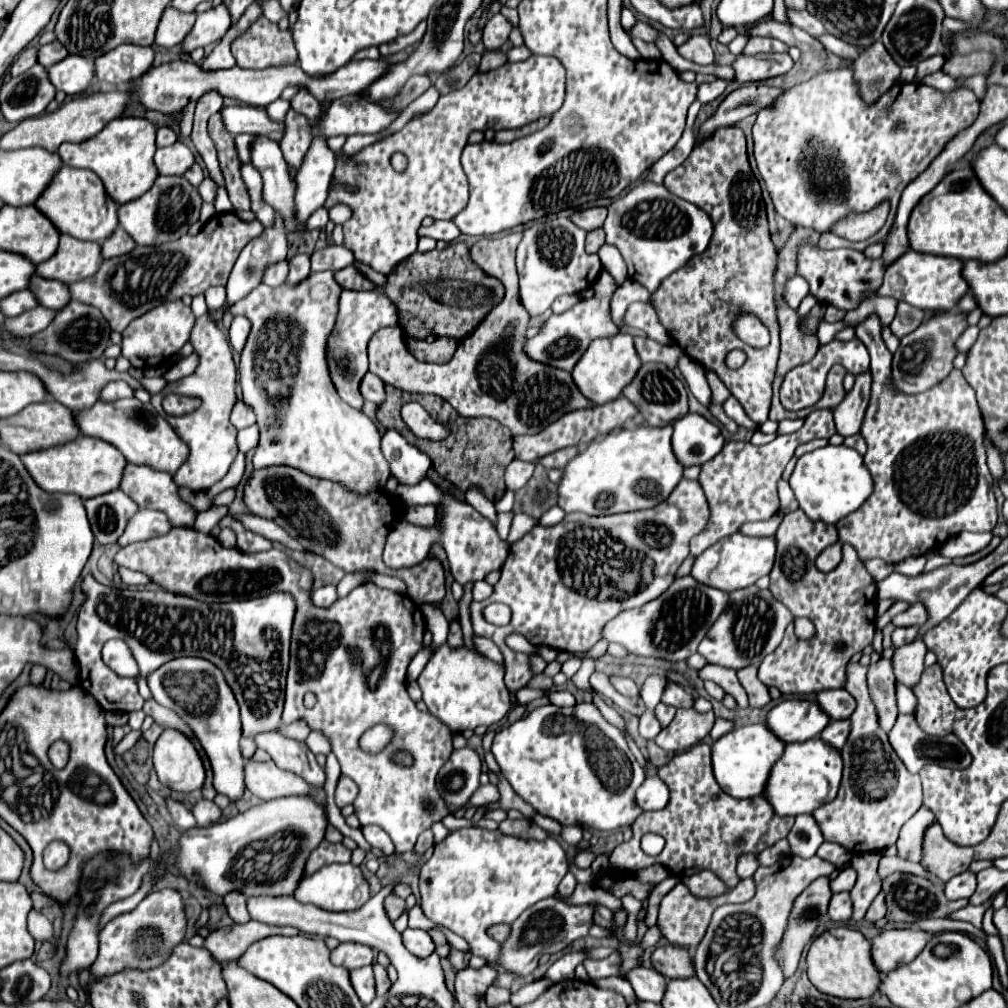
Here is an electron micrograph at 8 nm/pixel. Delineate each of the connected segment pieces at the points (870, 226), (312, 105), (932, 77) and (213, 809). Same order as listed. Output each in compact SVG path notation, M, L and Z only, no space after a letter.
M882 203L872 211L840 219L832 227L832 231L848 241L864 241L882 229L882 225L886 223L886 215L888 215L888 203Z
M300 91L292 101L292 109L296 109L300 115L308 117L310 121L316 121L320 117L320 103L316 103L316 99L312 99L312 95L308 95L308 91Z
M942 70L927 75L922 79L922 83L938 89L940 93L944 93L944 91L950 93L950 91L956 91L958 89L957 82Z
M206 799L198 801L198 803L192 807L192 813L194 813L196 823L198 823L200 827L210 827L210 825L218 823L220 817L222 817L222 809L220 809L214 801L206 801Z

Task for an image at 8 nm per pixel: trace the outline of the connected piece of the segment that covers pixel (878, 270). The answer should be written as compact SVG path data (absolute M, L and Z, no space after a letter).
M802 247L800 249L800 259L798 259L798 275L806 277L810 283L810 293L816 295L822 303L830 303L838 309L850 311L856 309L860 303L860 295L866 289L876 291L882 283L884 275L884 265L882 259L870 261L864 257L864 253L854 251L854 249L834 249L834 251L824 251L820 247Z

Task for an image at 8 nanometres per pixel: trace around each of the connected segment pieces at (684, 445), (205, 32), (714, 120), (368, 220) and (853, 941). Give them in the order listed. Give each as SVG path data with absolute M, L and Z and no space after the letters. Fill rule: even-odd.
M688 413L674 423L672 449L676 459L688 465L704 465L716 457L724 447L724 437L720 429L704 419L702 415Z
M220 3L204 13L198 13L192 33L184 41L184 51L190 53L196 47L206 47L210 43L220 41L230 25L232 25L232 17L226 3Z
M748 83L734 89L732 93L726 95L726 99L720 103L716 113L698 127L698 137L700 139L704 139L706 135L710 137L718 127L736 125L738 121L746 119L746 115L758 113L762 107L772 103L772 99L780 95L780 91L782 91L780 87L768 87L756 83Z
M532 55L530 59L526 59L526 61L522 61L522 63L506 63L506 65L498 67L498 69L494 69L494 71L490 71L490 73L478 73L478 75L474 75L462 89L450 91L448 95L440 97L438 103L436 103L436 107L434 107L430 113L426 113L426 115L420 117L420 119L408 121L408 123L404 125L402 131L398 131L398 133L386 137L384 141L378 141L378 143L374 143L374 145L362 149L362 151L356 153L354 157L348 157L348 155L340 153L340 155L338 155L338 163L336 163L332 176L334 187L330 190L330 197L328 197L328 201L326 201L324 207L330 209L330 207L336 205L336 203L346 203L346 205L352 207L354 215L352 215L350 221L344 223L344 247L350 249L350 251L354 253L354 259L356 259L358 263L364 263L364 265L372 267L374 271L378 271L378 273L382 273L382 275L394 273L396 267L416 251L418 229L420 229L420 223L422 223L422 219L424 219L426 215L434 217L435 221L450 221L456 216L456 213L458 213L460 209L466 207L466 203L468 203L468 181L466 181L466 175L464 175L462 165L460 165L460 153L462 153L464 145L468 143L468 133L470 133L470 131L484 131L484 129L488 129L488 127L492 127L492 129L496 129L496 131L498 131L498 129L516 129L516 127L524 127L526 123L534 123L534 121L538 121L540 117L548 117L548 115L552 115L552 113L556 113L556 111L562 107L562 101L564 101L564 67L562 67L562 63L556 61L556 57L538 57L538 55ZM396 151L402 151L402 153L408 157L408 169L406 169L404 173L396 173L396 171L392 169L392 165L390 165L390 155L396 153Z
M836 927L824 931L808 949L808 977L812 985L840 999L866 999L880 987L880 969L876 969L870 953L870 941L856 929Z

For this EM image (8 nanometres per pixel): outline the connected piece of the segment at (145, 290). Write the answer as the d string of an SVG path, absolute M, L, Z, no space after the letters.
M216 213L194 237L184 235L178 241L156 247L136 247L128 255L106 259L96 275L72 283L70 295L72 299L98 307L114 331L124 331L136 317L152 307L178 301L184 295L202 295L214 285L226 285L240 251L246 243L260 237L262 231L264 225L258 219L242 221L234 213Z

